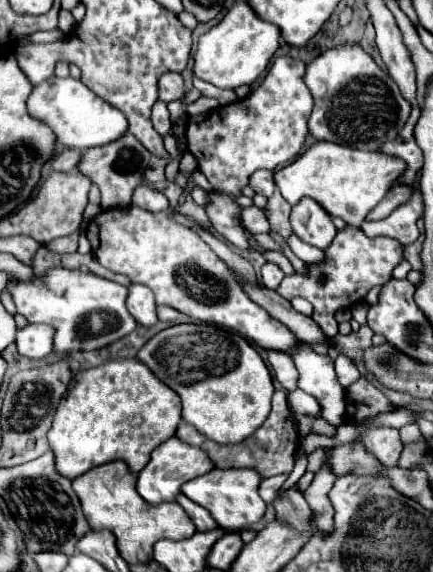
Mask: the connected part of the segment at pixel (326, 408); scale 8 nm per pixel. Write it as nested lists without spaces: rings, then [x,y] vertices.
[[[298,340],[292,348],[292,360],[298,370],[298,388],[320,402],[326,422],[344,424],[344,388],[336,378],[334,360],[328,354],[314,352],[304,340]]]

